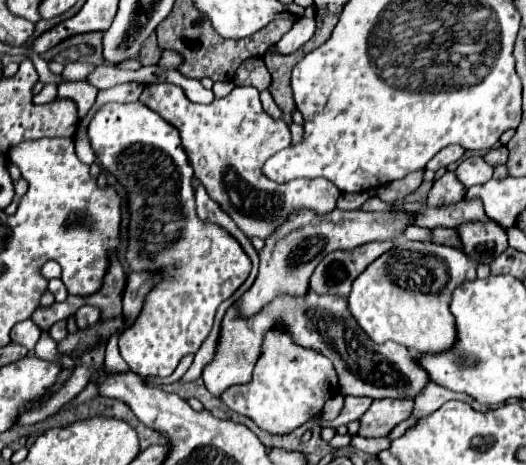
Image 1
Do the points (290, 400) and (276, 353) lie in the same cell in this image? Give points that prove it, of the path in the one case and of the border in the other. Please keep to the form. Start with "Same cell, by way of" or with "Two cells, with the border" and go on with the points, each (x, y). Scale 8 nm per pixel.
Same cell, by way of (271, 376)

